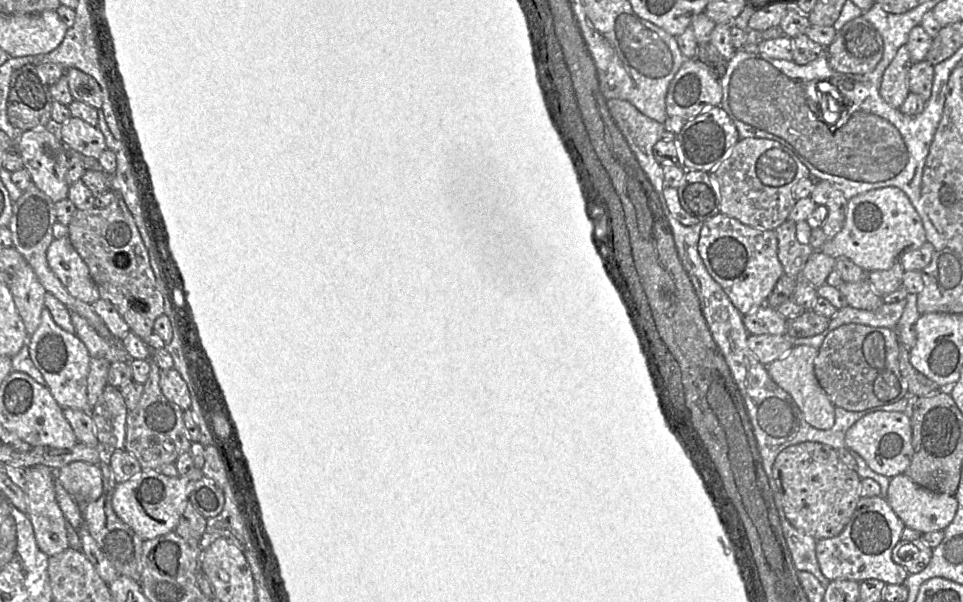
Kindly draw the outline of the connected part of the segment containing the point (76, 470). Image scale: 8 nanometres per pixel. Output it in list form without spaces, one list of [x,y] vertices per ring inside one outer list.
[[[71,462],[56,473],[57,482],[81,506],[97,500],[102,494],[102,473],[98,464]]]

